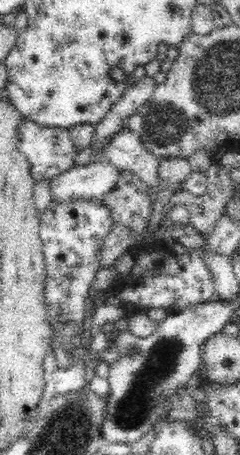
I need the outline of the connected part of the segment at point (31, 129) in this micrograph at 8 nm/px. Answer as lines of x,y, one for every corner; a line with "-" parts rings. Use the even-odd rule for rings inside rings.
25,119
19,123
17,151
27,159
27,163
31,166
31,177
35,179
35,183
43,180
51,181
63,172
74,168
74,161
80,153
75,149
75,143
71,141
67,128
43,126

